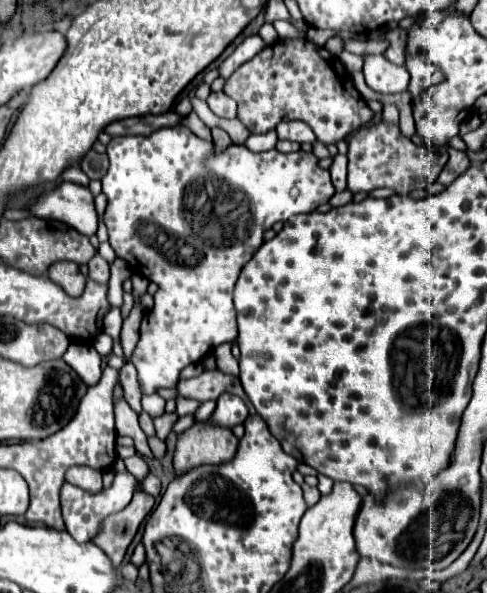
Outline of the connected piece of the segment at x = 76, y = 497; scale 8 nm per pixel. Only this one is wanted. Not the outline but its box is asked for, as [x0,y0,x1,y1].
[60,471,134,541]

